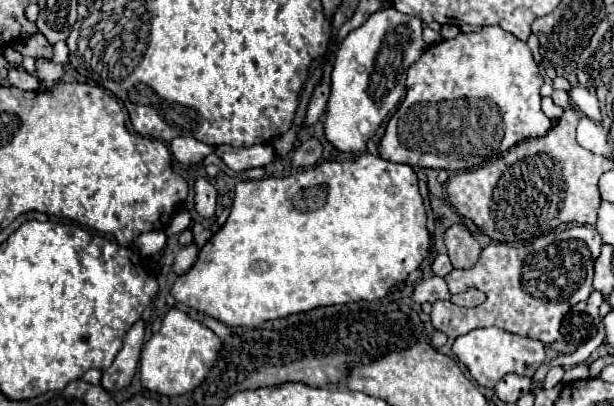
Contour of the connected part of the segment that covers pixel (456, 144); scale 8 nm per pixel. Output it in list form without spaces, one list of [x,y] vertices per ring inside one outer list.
[[[499,25],[483,27],[477,33],[461,33],[455,39],[431,45],[407,71],[407,95],[395,115],[389,119],[379,141],[379,157],[395,163],[407,163],[429,169],[459,171],[487,161],[497,151],[507,151],[519,141],[543,137],[551,129],[551,119],[541,111],[539,87],[543,77],[525,41],[503,31]]]

